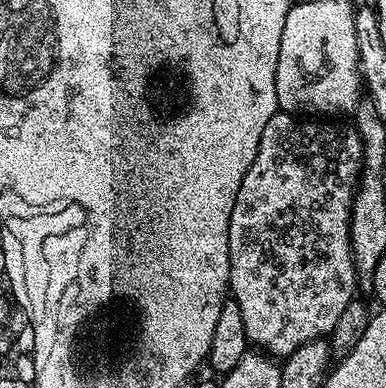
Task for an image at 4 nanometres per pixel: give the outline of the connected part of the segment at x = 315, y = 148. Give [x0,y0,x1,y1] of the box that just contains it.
[228,111,364,358]

